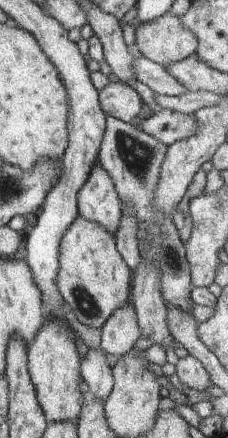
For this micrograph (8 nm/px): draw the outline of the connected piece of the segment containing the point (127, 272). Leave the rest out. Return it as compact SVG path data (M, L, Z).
M78 214L71 227L67 227L67 231L63 233L63 239L59 241L59 271L57 271L57 289L65 302L71 306L75 317L83 325L101 329L119 307L130 302L131 281L131 268L121 257L114 236L99 223L87 221Z

